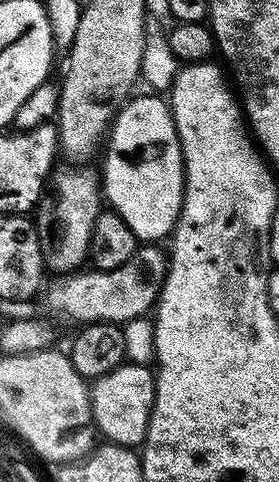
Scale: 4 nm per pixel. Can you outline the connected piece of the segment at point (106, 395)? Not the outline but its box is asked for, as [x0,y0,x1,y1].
[89,362,157,449]

